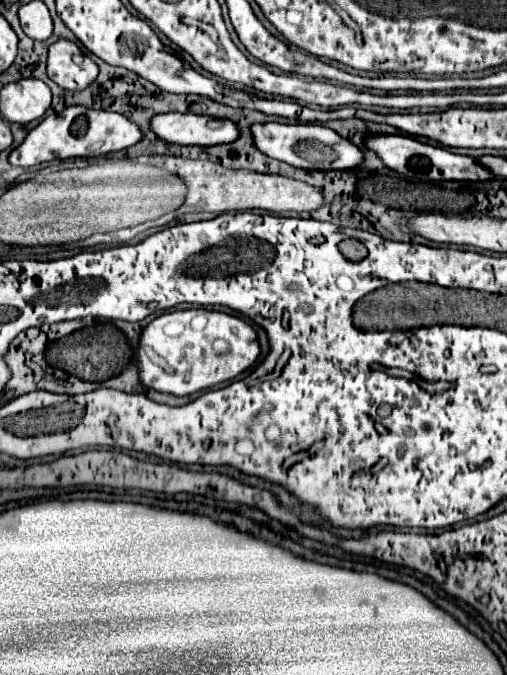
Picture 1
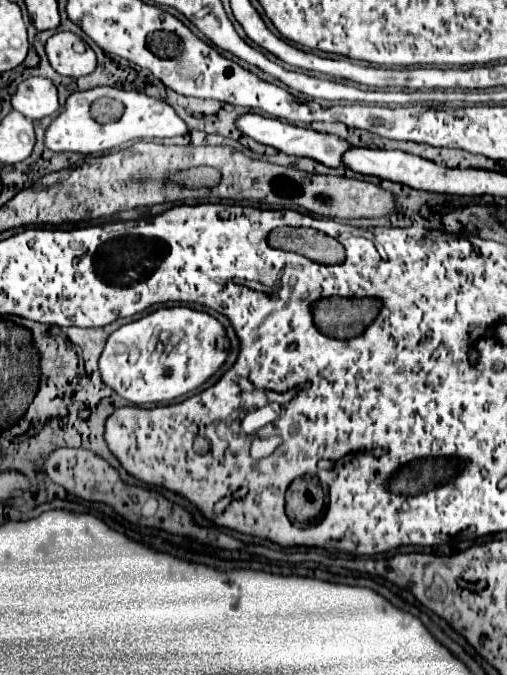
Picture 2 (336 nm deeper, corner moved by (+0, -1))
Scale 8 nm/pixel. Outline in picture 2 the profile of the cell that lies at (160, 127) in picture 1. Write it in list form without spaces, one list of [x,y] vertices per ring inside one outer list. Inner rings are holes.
[[[244,114],[236,120],[236,128],[260,142],[260,144],[266,144],[266,146],[272,146],[276,148],[278,152],[284,152],[284,154],[290,154],[290,156],[308,156],[312,160],[318,160],[322,162],[324,166],[330,166],[330,168],[338,168],[340,166],[340,156],[344,154],[344,148],[350,148],[350,144],[338,136],[330,136],[330,134],[320,134],[320,132],[312,132],[312,130],[306,130],[306,128],[298,128],[298,126],[292,126],[288,122],[280,122],[276,118],[266,118],[266,116],[260,116],[260,114]]]

